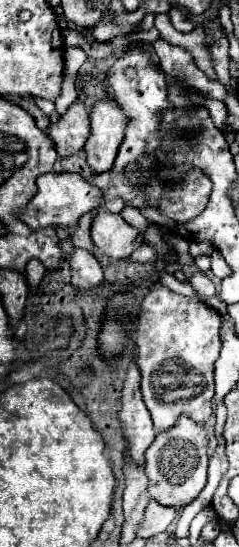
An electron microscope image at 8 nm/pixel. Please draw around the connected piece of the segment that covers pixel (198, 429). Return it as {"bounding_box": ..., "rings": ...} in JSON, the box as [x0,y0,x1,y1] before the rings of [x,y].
{"bounding_box":[146,417,208,507],"rings":[[[180,417],[174,429],[158,433],[156,441],[146,449],[146,475],[148,491],[152,499],[168,507],[184,507],[198,497],[206,485],[206,467],[208,467],[208,437],[204,425],[190,421],[190,417]]]}

